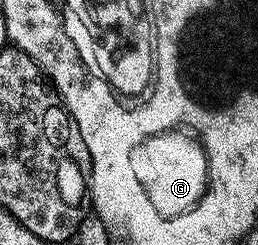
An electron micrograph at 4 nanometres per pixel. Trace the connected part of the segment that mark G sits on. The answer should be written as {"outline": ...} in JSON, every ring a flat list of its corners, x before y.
{"outline":[[168,133,159,135,151,135,146,141,148,147,148,163,133,162,134,177,138,177,138,181,144,184,146,193,150,197,150,203,157,209,161,218,165,222,176,223,176,219,184,218,184,215,192,215,192,211,196,207,200,207,200,203,204,203,204,199,208,199,207,190,209,188,209,165,206,161,200,163,172,163,172,138]]}

